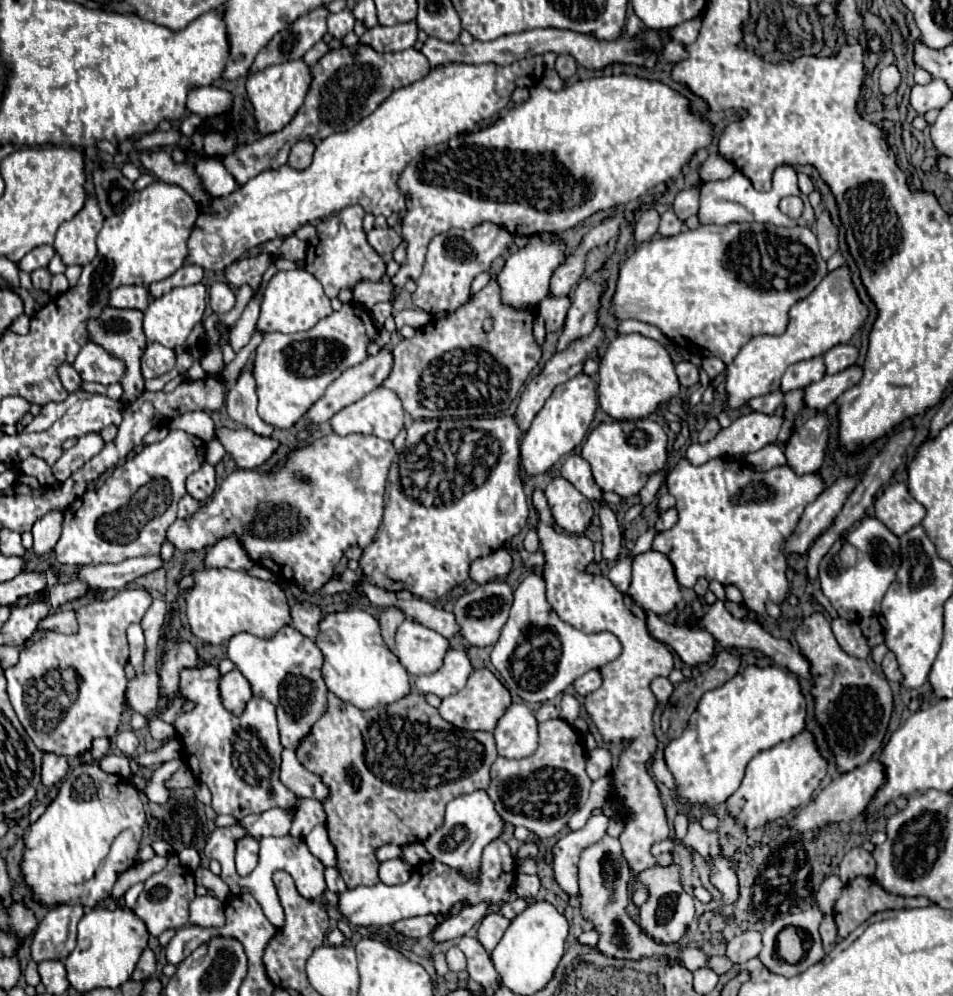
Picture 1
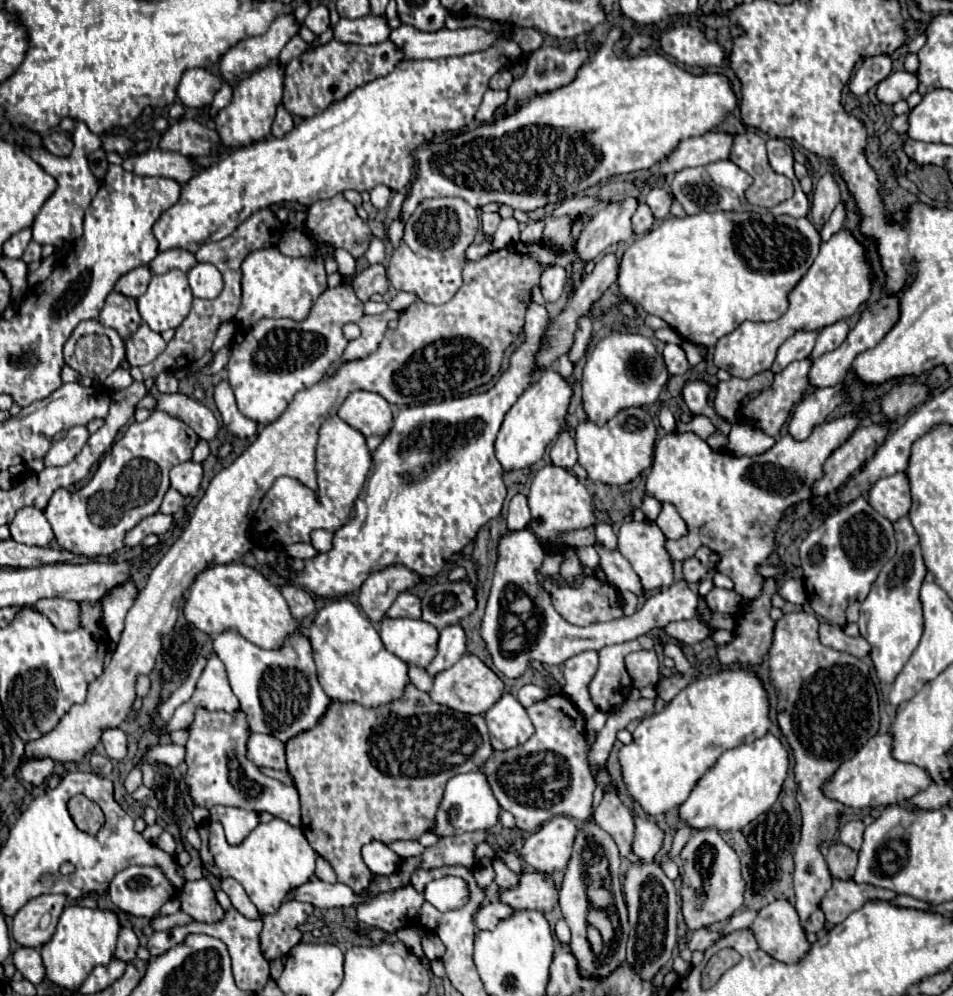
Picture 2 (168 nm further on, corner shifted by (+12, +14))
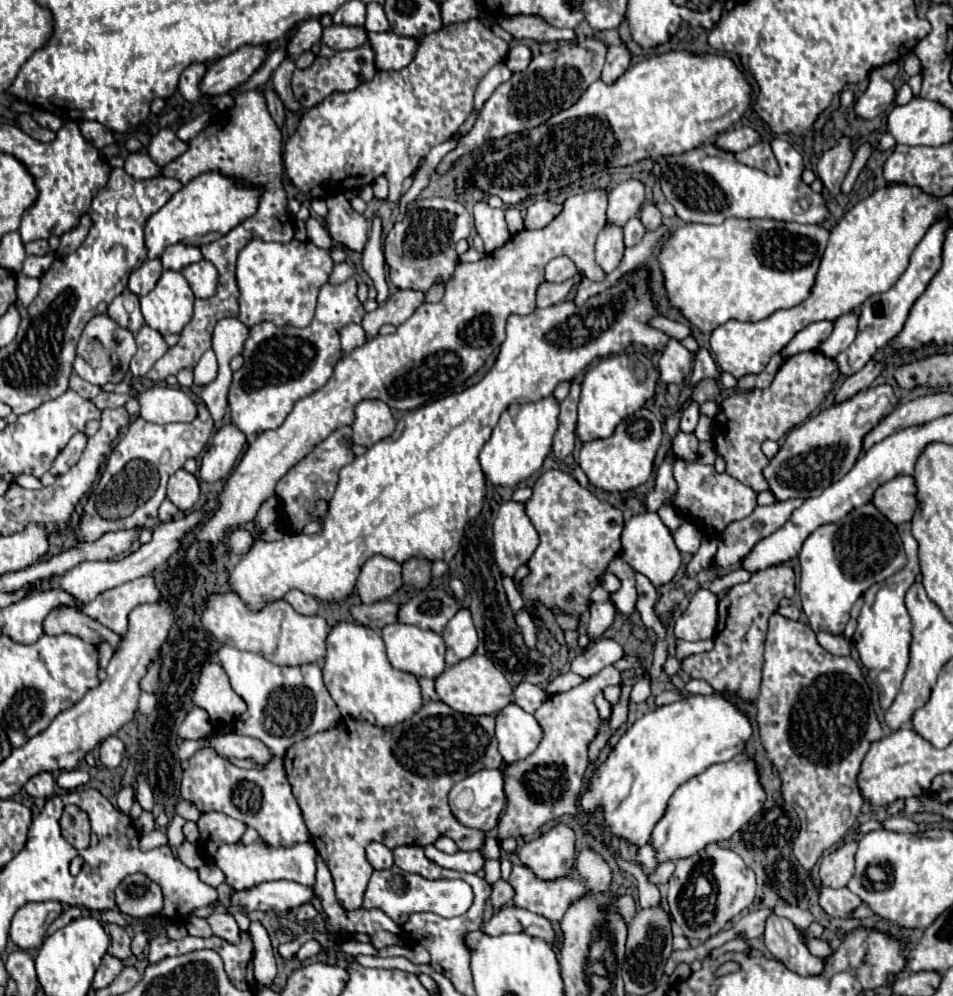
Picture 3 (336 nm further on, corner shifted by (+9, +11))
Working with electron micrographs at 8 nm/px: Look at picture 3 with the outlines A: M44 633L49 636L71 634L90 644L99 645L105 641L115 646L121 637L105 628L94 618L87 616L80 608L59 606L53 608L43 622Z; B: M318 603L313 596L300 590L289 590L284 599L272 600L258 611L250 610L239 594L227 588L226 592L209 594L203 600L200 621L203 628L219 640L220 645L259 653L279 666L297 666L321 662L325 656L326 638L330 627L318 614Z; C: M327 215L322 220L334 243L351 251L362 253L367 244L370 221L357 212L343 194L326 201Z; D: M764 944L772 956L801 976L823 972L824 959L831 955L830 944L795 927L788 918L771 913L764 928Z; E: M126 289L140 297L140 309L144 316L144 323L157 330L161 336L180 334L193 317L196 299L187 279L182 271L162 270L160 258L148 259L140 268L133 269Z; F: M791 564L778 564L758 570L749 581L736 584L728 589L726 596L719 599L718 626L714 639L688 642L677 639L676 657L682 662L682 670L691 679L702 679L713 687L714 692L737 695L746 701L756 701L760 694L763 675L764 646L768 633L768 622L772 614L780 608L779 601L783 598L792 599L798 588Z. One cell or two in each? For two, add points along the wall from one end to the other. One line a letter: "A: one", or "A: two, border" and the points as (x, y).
A: one
B: two, border (284, 598), (297, 612), (304, 615), (316, 615)
C: one
D: two, border (802, 931), (799, 935), (806, 948), (813, 955), (823, 959)
E: two, border (163, 270), (154, 286), (145, 295), (140, 297)
F: two, border (714, 639), (713, 646), (709, 651), (693, 653), (681, 661)

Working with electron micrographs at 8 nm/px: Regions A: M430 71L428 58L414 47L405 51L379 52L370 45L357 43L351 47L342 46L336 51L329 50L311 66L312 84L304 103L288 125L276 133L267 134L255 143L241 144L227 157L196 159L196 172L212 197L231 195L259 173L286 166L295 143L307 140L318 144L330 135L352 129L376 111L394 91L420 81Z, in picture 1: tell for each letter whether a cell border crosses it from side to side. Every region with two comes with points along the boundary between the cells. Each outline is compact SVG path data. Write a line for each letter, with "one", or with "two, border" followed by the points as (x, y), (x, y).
A: two, border (220, 159), (223, 166), (240, 185)

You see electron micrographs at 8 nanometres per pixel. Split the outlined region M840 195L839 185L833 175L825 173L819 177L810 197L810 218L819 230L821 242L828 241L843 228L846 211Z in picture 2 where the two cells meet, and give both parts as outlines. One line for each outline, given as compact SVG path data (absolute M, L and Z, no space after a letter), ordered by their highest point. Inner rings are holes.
M825 173L817 180L811 200L810 218L818 230L822 230L832 211L840 202L840 188L830 173Z
M840 201L834 208L834 211L832 211L832 214L830 214L827 223L822 226L822 230L819 230L821 242L828 241L834 233L837 233L837 231L843 228L845 217L846 211L844 210L844 203Z

